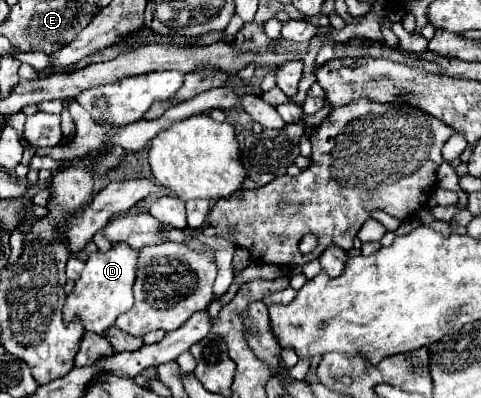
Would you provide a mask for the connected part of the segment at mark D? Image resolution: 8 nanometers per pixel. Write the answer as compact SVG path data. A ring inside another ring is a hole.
M111 243L109 251L95 251L89 255L81 279L75 281L73 293L67 297L65 305L65 321L79 317L83 321L85 331L103 333L115 319L133 307L133 285L137 273L139 251L131 249L127 243Z

